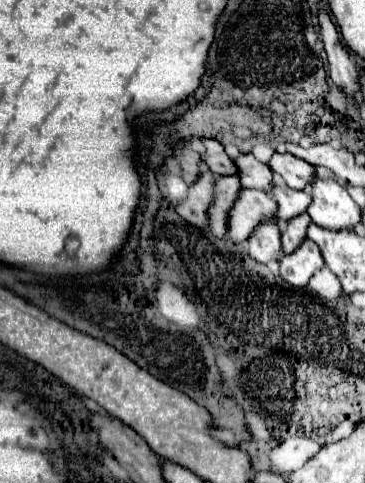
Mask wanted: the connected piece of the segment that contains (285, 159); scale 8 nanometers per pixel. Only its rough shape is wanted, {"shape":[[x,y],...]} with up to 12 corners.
{"shape":[[275,153],[269,167],[287,187],[307,189],[315,167],[291,153]]}

